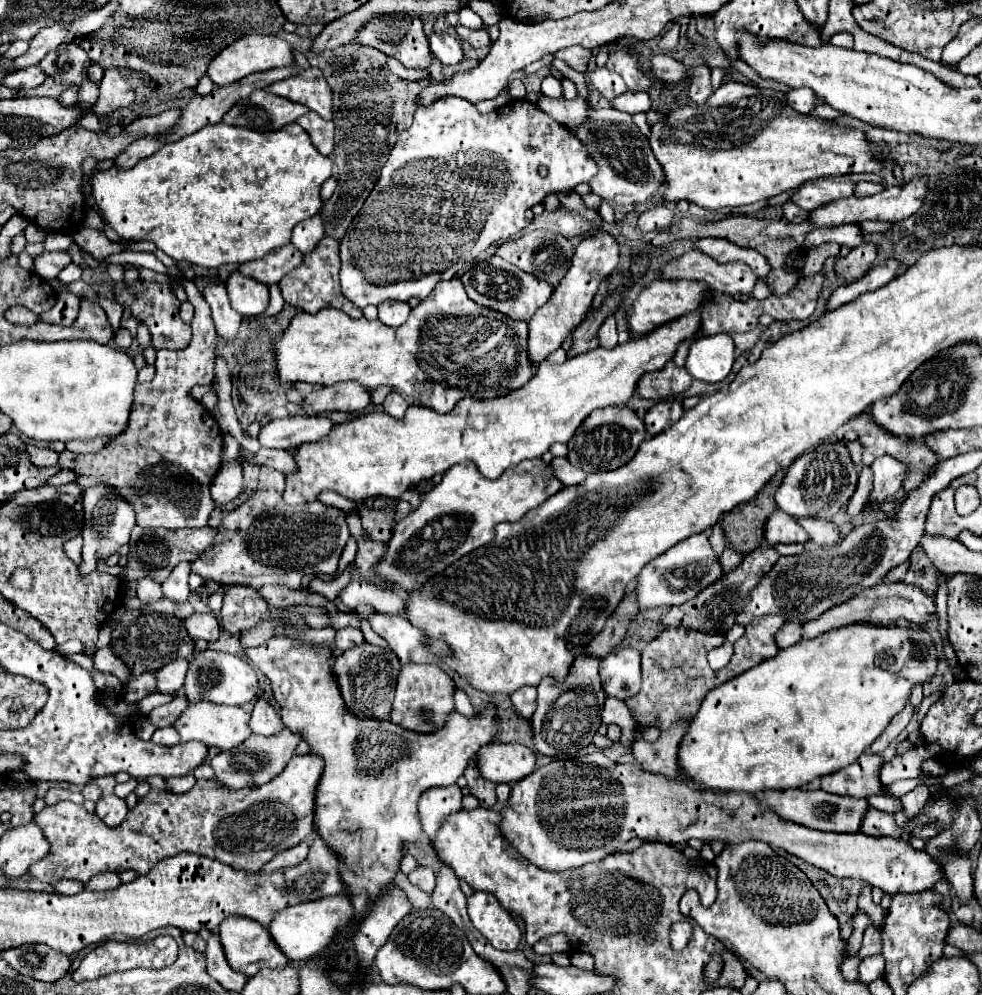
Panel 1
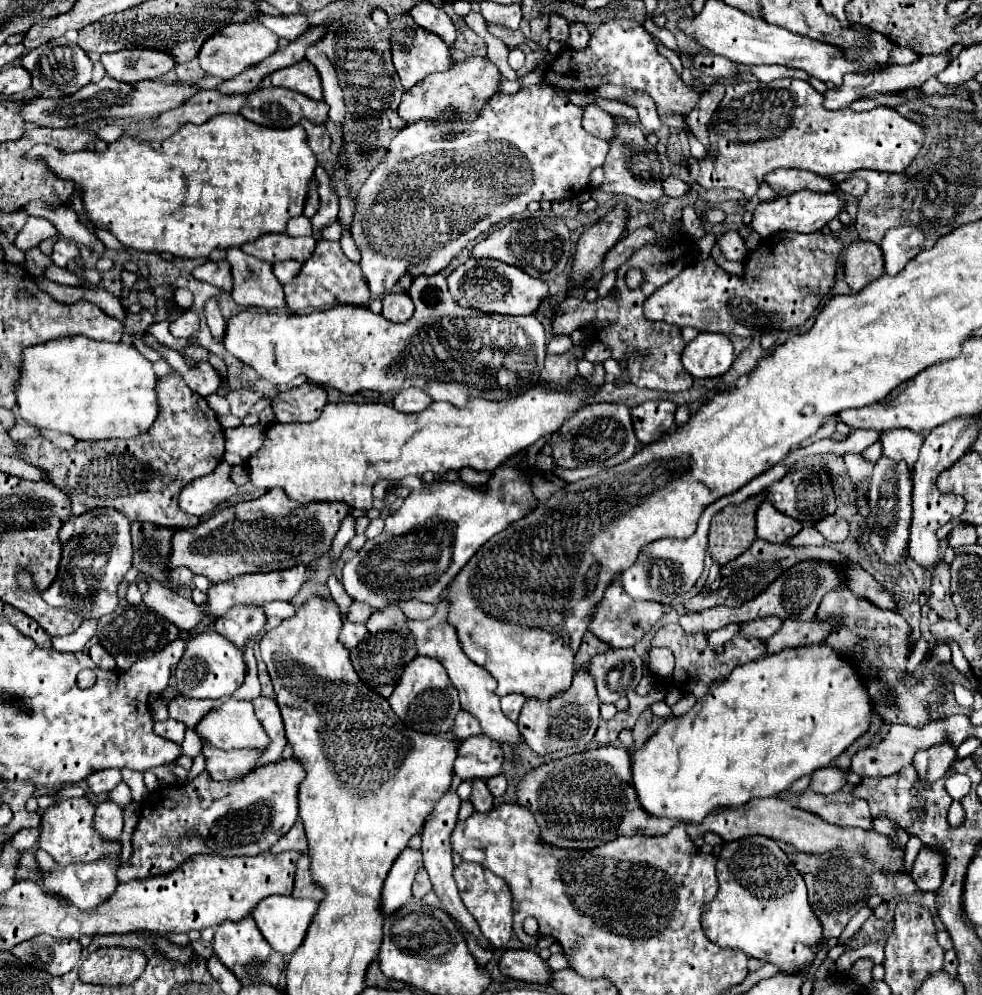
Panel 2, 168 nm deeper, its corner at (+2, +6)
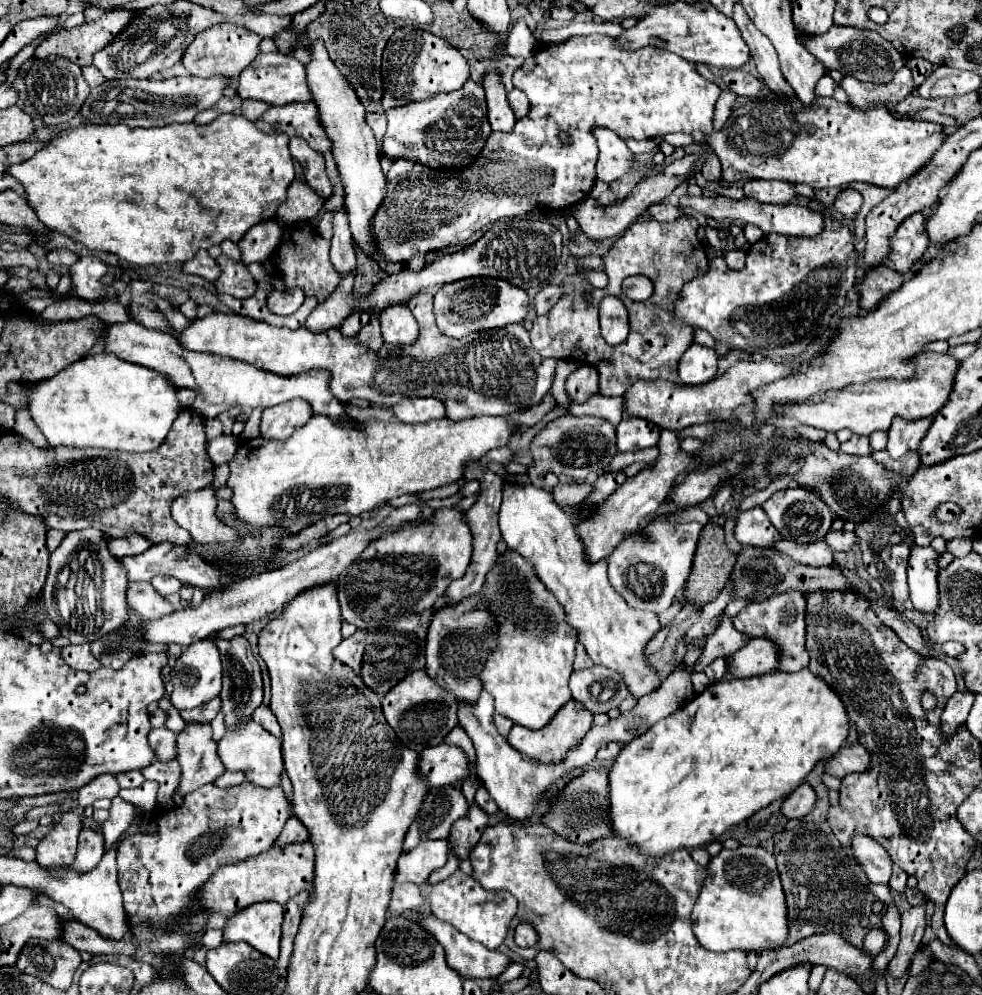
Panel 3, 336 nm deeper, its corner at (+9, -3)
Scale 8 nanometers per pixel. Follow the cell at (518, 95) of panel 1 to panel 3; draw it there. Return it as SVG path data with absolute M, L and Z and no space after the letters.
M519 20L513 26L513 30L509 32L509 42L507 42L509 56L513 56L517 60L525 60L535 54L535 46L537 46L537 40L535 40L533 32L525 26L523 20Z

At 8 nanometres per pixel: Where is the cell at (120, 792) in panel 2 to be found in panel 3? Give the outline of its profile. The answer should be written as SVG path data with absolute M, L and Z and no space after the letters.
M113 798L111 808L109 808L109 820L101 824L101 832L105 836L107 846L113 844L121 832L127 830L127 826L133 822L135 816L135 806L131 802L125 802L123 798Z

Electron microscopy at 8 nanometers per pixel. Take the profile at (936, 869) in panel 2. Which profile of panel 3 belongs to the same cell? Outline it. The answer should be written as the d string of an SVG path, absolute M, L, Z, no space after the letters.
M925 900L917 906L911 906L909 910L905 910L901 914L901 942L899 942L899 950L895 954L895 958L889 962L887 970L895 976L895 978L901 978L907 968L909 968L909 962L915 954L915 950L919 948L919 940L923 938L923 930L927 926L925 922Z

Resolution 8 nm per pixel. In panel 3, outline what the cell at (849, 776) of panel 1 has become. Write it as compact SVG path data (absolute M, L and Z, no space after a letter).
M803 782L791 796L785 798L781 812L787 818L803 818L805 814L811 812L811 808L815 806L815 802L817 802L815 790L807 782Z

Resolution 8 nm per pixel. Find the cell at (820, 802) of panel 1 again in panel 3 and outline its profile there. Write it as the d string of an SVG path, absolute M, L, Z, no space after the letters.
M855 836L851 840L851 852L853 852L853 858L857 858L857 862L861 864L869 882L873 882L873 884L889 882L893 862L877 840L873 840L869 836Z

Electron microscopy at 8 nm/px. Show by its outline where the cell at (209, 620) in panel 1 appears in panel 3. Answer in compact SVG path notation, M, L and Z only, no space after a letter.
M131 582L127 588L127 604L145 620L159 620L175 608L161 596L157 590L153 590L151 582Z

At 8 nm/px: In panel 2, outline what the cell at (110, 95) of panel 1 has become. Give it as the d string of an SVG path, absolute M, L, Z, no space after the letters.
M132 47L104 53L100 61L112 79L124 83L138 83L142 79L158 81L174 67L174 57L170 53L152 47Z

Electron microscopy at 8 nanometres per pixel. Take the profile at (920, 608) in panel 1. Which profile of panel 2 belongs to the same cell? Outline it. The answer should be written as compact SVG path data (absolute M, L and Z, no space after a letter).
M786 619L784 627L780 627L770 639L764 641L768 645L768 653L780 653L782 649L788 647L806 647L806 645L816 645L826 639L826 635L832 631L832 627L838 625L834 619L812 619L812 621L792 621Z

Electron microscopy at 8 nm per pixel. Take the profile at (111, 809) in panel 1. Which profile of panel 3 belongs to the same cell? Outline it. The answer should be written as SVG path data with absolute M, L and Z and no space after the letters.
M83 828L79 834L79 850L73 864L73 870L77 872L89 872L97 866L105 852L105 838L101 832L93 828Z

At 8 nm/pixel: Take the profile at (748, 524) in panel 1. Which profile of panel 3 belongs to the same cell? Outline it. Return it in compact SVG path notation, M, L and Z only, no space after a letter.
M703 526L703 534L699 538L699 546L693 558L693 570L689 574L685 590L687 600L695 600L701 606L715 600L729 580L735 558L735 552L727 548L723 526Z

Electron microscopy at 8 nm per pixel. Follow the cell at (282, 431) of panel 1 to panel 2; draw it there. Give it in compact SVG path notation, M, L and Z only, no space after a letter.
M252 425L252 427L234 427L224 431L226 437L226 451L224 451L224 461L228 465L240 465L244 463L256 449L262 447L264 443L264 427L262 425Z

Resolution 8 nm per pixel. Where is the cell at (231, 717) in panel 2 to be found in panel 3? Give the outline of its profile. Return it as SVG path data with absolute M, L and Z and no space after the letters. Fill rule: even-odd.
M253 720L245 724L237 724L235 728L225 730L225 736L217 742L217 754L227 770L233 772L245 772L249 780L255 784L261 784L265 788L279 786L281 782L281 770L283 770L283 758L281 758L281 740L273 738L267 730L257 726ZM253 772L253 776L251 776Z

